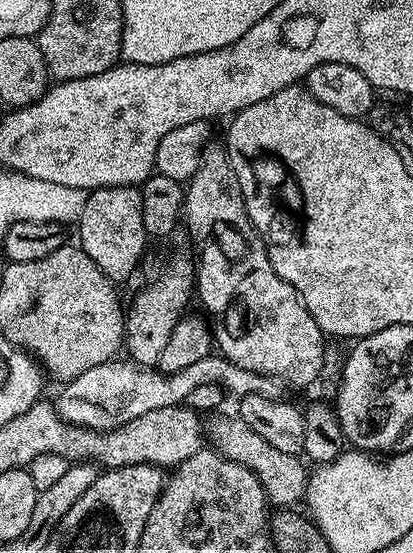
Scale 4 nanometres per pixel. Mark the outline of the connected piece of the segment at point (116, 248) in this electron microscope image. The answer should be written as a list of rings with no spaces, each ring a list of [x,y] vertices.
[[[133,185],[90,190],[77,228],[79,248],[83,249],[99,270],[115,283],[125,280],[138,267],[139,260],[149,244],[145,223],[141,219],[141,195],[139,189]]]

